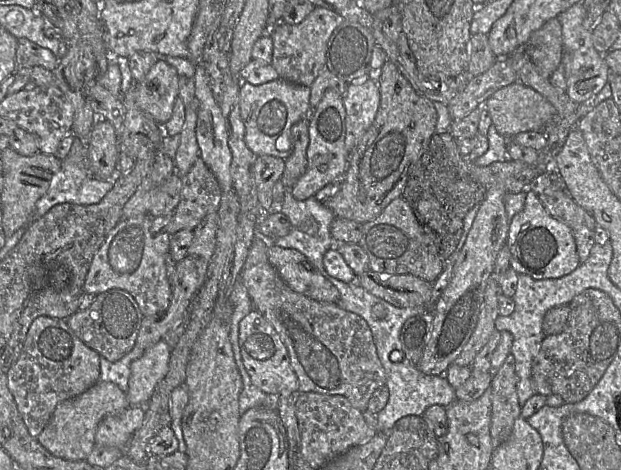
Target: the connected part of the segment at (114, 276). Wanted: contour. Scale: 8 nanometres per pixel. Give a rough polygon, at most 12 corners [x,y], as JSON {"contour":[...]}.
{"contour":[[149,215],[120,220],[95,253],[84,293],[121,289],[164,312],[170,234]]}

